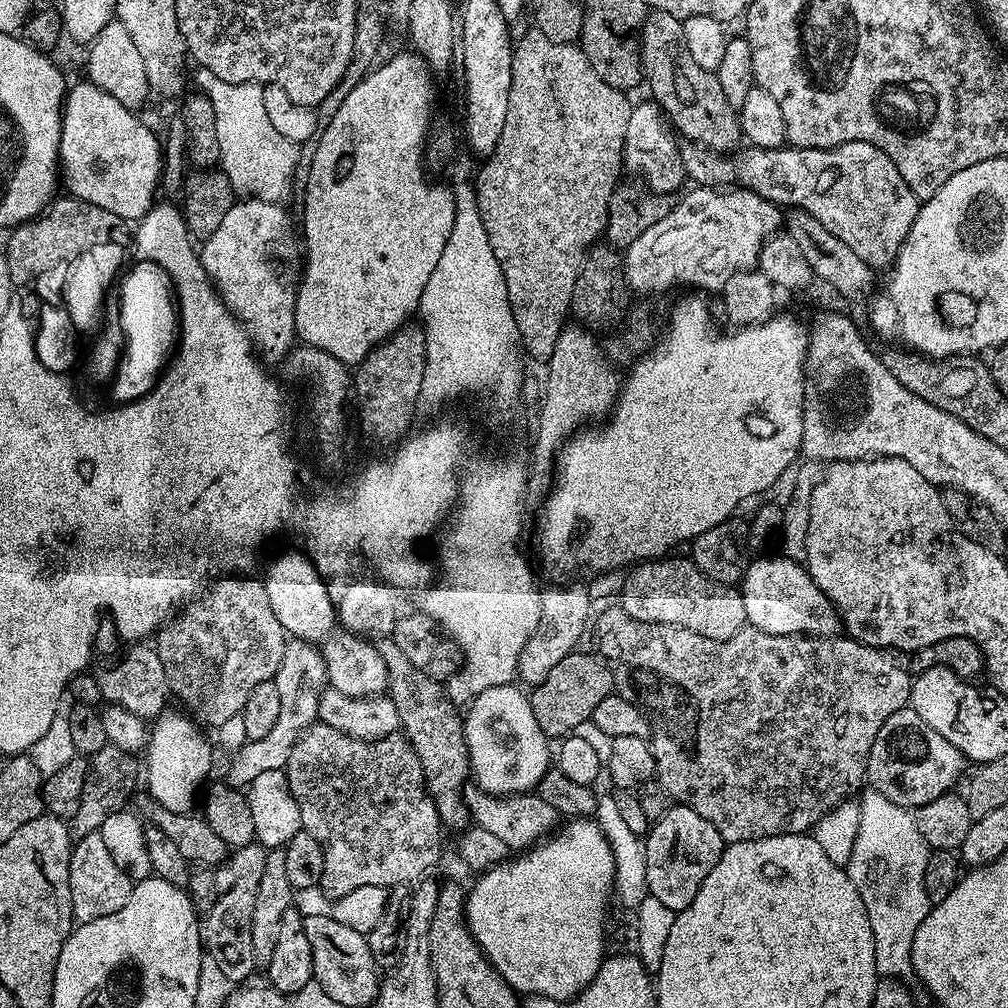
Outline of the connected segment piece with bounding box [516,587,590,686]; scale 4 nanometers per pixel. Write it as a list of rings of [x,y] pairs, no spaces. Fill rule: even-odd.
[[[556,588],[553,592],[543,593],[540,605],[540,625],[536,627],[536,633],[526,642],[522,654],[518,658],[517,677],[525,680],[528,686],[535,686],[543,682],[546,674],[562,662],[570,653],[577,651],[580,635],[584,632],[584,623],[588,620],[588,600],[590,592],[584,588]]]

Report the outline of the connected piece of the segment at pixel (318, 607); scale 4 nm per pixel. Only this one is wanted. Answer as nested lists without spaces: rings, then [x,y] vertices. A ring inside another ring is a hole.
[[[300,552],[282,553],[264,574],[264,589],[270,608],[289,637],[307,640],[322,649],[328,671],[327,683],[331,688],[347,696],[367,698],[381,695],[388,687],[386,662],[382,654],[378,654],[375,643],[338,627],[338,604],[328,593],[329,581],[321,576],[311,559]]]

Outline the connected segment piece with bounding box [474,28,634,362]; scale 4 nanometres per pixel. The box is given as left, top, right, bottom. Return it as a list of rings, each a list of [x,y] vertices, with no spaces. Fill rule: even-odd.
[[[530,28],[521,39],[518,38],[516,45],[513,47],[513,62],[512,62],[512,77],[510,78],[510,107],[506,110],[506,122],[502,125],[502,135],[498,138],[498,142],[494,146],[494,150],[483,161],[484,164],[479,165],[478,171],[475,173],[474,179],[476,181],[476,205],[478,206],[478,214],[482,214],[482,226],[486,226],[486,238],[490,238],[490,246],[494,250],[494,258],[498,258],[498,266],[502,266],[502,274],[504,275],[504,281],[506,282],[506,290],[508,291],[508,301],[512,307],[512,313],[514,314],[514,322],[516,323],[516,329],[520,331],[520,338],[522,341],[522,348],[525,353],[528,352],[534,359],[540,360],[540,362],[546,362],[554,354],[554,346],[558,342],[560,332],[566,326],[564,319],[569,319],[570,309],[572,306],[572,295],[574,294],[574,282],[578,282],[578,274],[580,268],[584,265],[584,257],[588,255],[590,249],[597,243],[596,240],[605,235],[608,226],[608,207],[610,206],[610,198],[614,194],[618,181],[621,179],[620,172],[624,168],[624,143],[626,142],[626,126],[630,122],[630,114],[632,113],[634,104],[633,101],[628,101],[628,96],[623,91],[615,89],[614,86],[607,85],[602,80],[601,75],[590,66],[590,62],[586,58],[583,51],[581,51],[579,45],[551,42],[550,38],[546,34],[542,34],[540,29]]]

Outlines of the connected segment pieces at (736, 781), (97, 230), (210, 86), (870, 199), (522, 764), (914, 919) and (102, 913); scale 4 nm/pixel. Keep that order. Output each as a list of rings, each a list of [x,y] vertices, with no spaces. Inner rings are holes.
[[[613,606],[596,620],[596,644],[600,647],[598,652],[604,663],[612,669],[615,691],[626,698],[626,702],[643,710],[648,718],[650,743],[656,759],[655,779],[668,791],[669,797],[676,804],[684,804],[690,810],[702,814],[706,822],[716,827],[725,845],[775,836],[799,836],[815,829],[816,823],[827,812],[834,811],[838,805],[855,797],[865,787],[870,750],[874,746],[874,738],[878,738],[878,730],[882,730],[882,722],[886,722],[890,714],[909,707],[912,699],[914,673],[909,661],[899,651],[871,648],[868,644],[861,644],[858,640],[845,638],[840,634],[779,636],[745,626],[738,630],[738,634],[734,634],[734,638],[711,640],[702,638],[702,634],[694,634],[694,630],[682,630],[678,626],[638,622],[630,618],[630,614],[626,614],[623,608]],[[823,660],[836,660],[836,668],[812,668]]]
[[[71,195],[62,196],[53,199],[36,219],[11,229],[9,236],[12,237],[6,249],[10,272],[20,272],[20,256],[40,256],[40,244],[96,244],[96,240],[104,240],[104,236],[108,236],[108,228],[112,228],[112,213]]]
[[[197,67],[196,85],[206,98],[210,98],[210,106],[214,106],[214,122],[218,126],[218,150],[220,151],[219,171],[230,178],[233,193],[240,198],[265,200],[271,204],[280,204],[292,192],[292,179],[296,176],[296,167],[300,164],[301,149],[290,138],[282,138],[277,128],[270,123],[266,114],[266,105],[262,99],[263,84],[250,82],[225,82],[218,74],[210,74],[210,70]]]
[[[855,140],[833,148],[748,146],[745,149],[745,152],[721,154],[700,144],[681,143],[687,179],[696,186],[747,188],[781,209],[800,208],[806,214],[814,214],[834,238],[842,238],[873,270],[887,269],[896,259],[922,202],[906,186],[902,174],[898,174],[898,166],[878,146]]]
[[[510,683],[501,688],[482,690],[466,708],[464,733],[472,762],[471,775],[475,787],[492,796],[531,793],[550,767],[549,737],[544,735],[534,718],[531,699],[516,687],[515,683]]]
[[[865,787],[859,793],[858,803],[858,838],[854,838],[854,850],[850,854],[846,871],[870,918],[876,971],[885,980],[897,980],[912,995],[913,1000],[927,1001],[930,993],[916,976],[912,947],[914,934],[918,934],[918,926],[922,926],[930,911],[924,889],[929,846],[922,834],[918,834],[915,815],[909,809],[890,802],[890,798],[875,788]]]
[[[100,831],[79,837],[73,843],[70,854],[70,898],[72,915],[79,923],[85,924],[94,918],[106,918],[106,914],[122,910],[122,906],[126,906],[126,901],[130,898],[133,883],[122,870],[122,866],[114,862],[106,842],[102,842]]]

